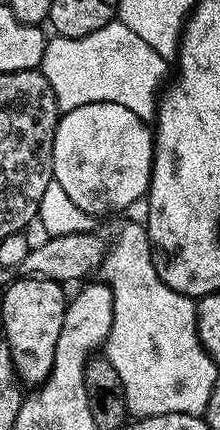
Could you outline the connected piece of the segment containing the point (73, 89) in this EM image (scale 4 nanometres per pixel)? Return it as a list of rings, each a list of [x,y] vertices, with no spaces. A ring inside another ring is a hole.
[[[119,20],[84,38],[51,37],[40,65],[40,71],[48,78],[56,94],[61,113],[71,112],[92,102],[116,102],[147,122],[155,117],[160,84],[166,68],[168,62],[163,56]]]

